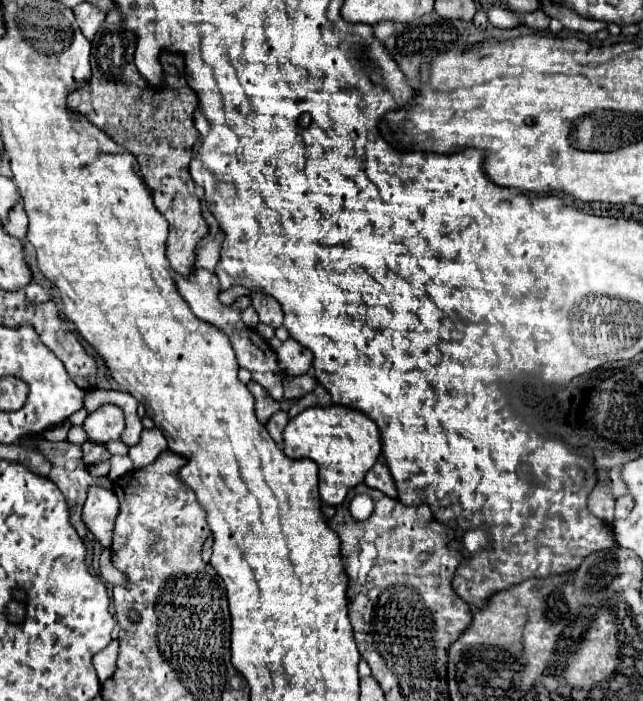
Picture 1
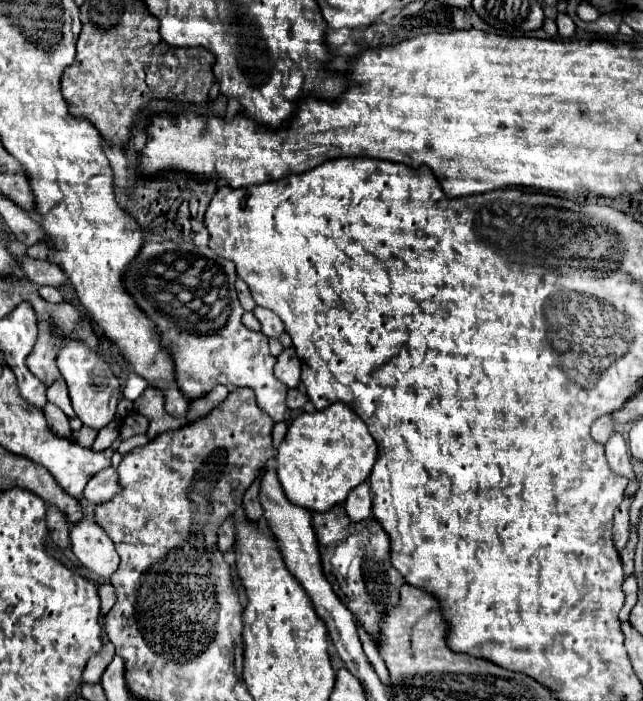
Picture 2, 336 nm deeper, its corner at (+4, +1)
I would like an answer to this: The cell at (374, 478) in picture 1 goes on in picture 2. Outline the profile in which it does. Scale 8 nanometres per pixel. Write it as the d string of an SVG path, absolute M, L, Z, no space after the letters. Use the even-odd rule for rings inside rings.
M363 482L359 488L351 490L351 494L345 500L345 510L347 516L353 522L361 522L365 518L371 516L371 506L373 506L373 498L371 498L371 488L367 482Z

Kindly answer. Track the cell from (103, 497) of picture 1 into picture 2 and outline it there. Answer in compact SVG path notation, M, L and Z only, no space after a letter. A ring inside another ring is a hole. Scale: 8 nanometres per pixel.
M85 516L71 526L71 550L85 568L103 580L109 580L119 566L119 554L111 538L93 518Z

